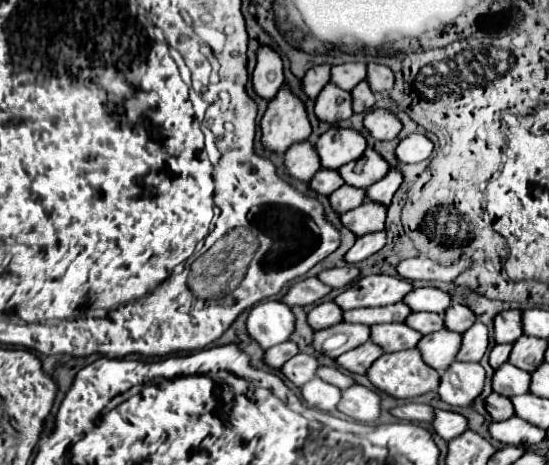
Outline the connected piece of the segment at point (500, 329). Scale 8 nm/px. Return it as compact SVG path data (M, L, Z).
M504 310L494 316L494 340L496 344L512 344L522 336L522 312Z

